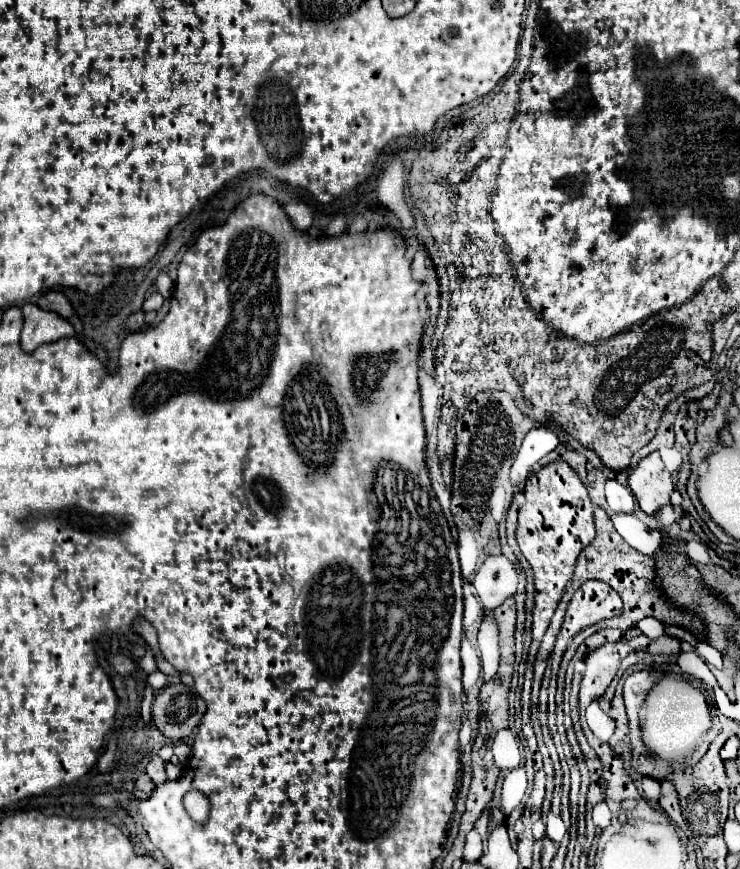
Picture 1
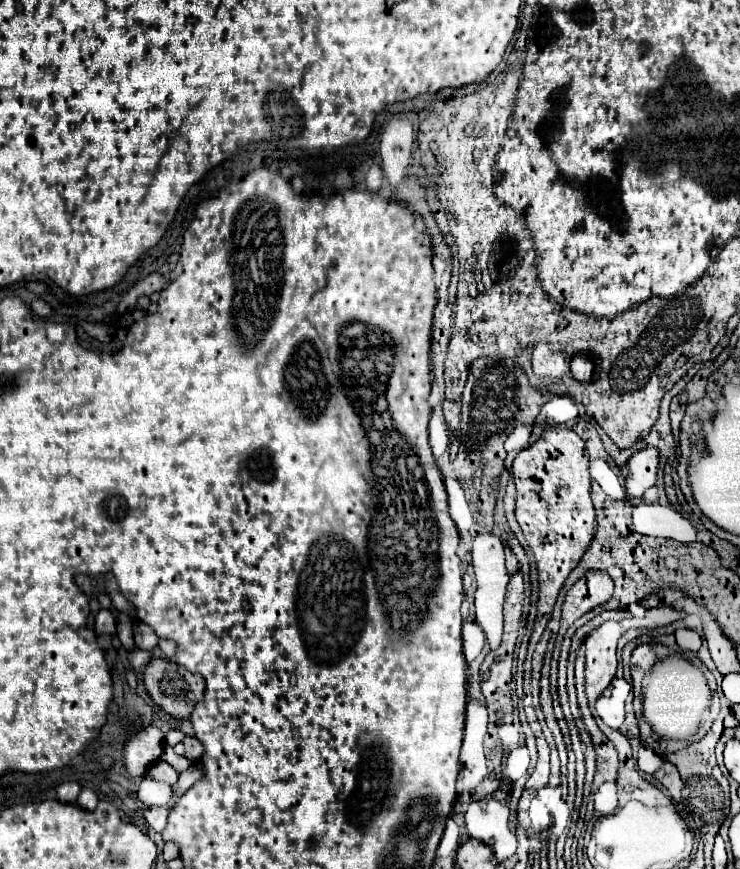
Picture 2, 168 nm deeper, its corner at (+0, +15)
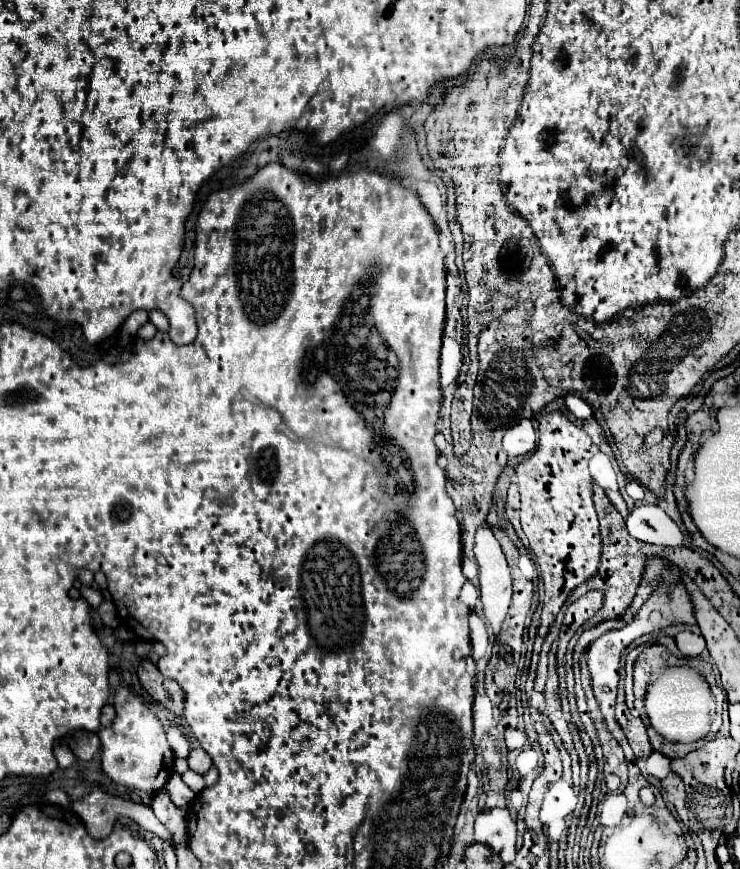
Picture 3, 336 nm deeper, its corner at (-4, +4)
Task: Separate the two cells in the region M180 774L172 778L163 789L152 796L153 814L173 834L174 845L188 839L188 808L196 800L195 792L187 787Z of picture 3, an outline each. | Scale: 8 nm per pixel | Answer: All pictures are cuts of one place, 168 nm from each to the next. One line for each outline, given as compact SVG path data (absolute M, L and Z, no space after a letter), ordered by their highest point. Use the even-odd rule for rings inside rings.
M172 774L172 778L165 784L164 788L169 791L171 800L179 808L188 809L191 806L193 800L196 800L195 792L187 787L180 774Z
M166 788L152 796L150 807L155 817L172 832L174 845L188 839L188 809L175 805Z

